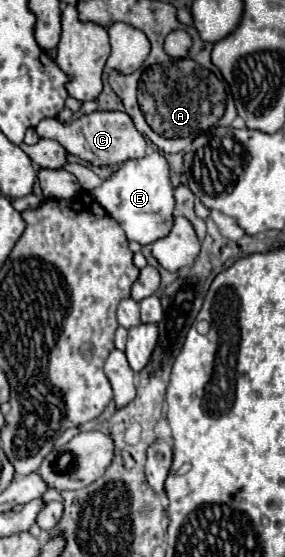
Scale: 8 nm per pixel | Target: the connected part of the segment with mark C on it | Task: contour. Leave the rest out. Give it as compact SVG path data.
M96 111L82 115L72 123L60 123L58 119L44 119L36 127L36 133L46 139L58 141L66 153L76 155L84 163L96 167L114 167L126 163L128 159L142 159L146 155L146 139L136 131L132 119L120 111Z

